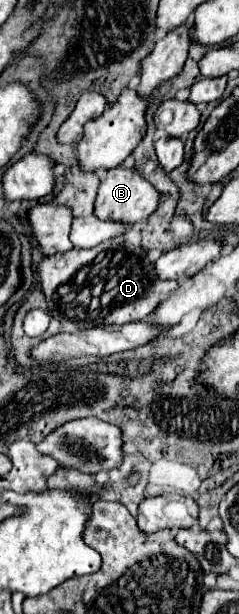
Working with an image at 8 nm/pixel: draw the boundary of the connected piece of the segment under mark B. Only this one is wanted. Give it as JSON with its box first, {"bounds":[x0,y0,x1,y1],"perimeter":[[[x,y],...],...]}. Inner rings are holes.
{"bounds":[94,167,158,225],"perimeter":[[[114,167],[106,171],[104,181],[100,183],[98,197],[94,203],[94,215],[102,217],[104,221],[114,221],[122,225],[136,225],[138,221],[146,219],[158,207],[158,193],[152,189],[144,177],[136,173],[132,167]]]}

